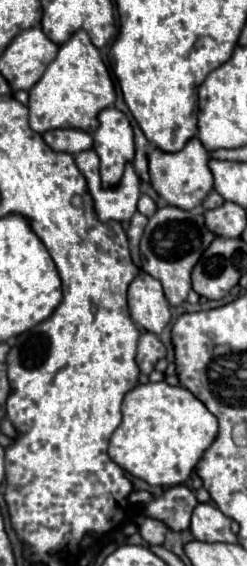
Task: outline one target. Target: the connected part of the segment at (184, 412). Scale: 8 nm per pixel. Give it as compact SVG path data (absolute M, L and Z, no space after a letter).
M148 382L132 388L122 402L122 424L110 438L108 456L130 476L150 486L182 484L218 434L218 420L186 388Z

